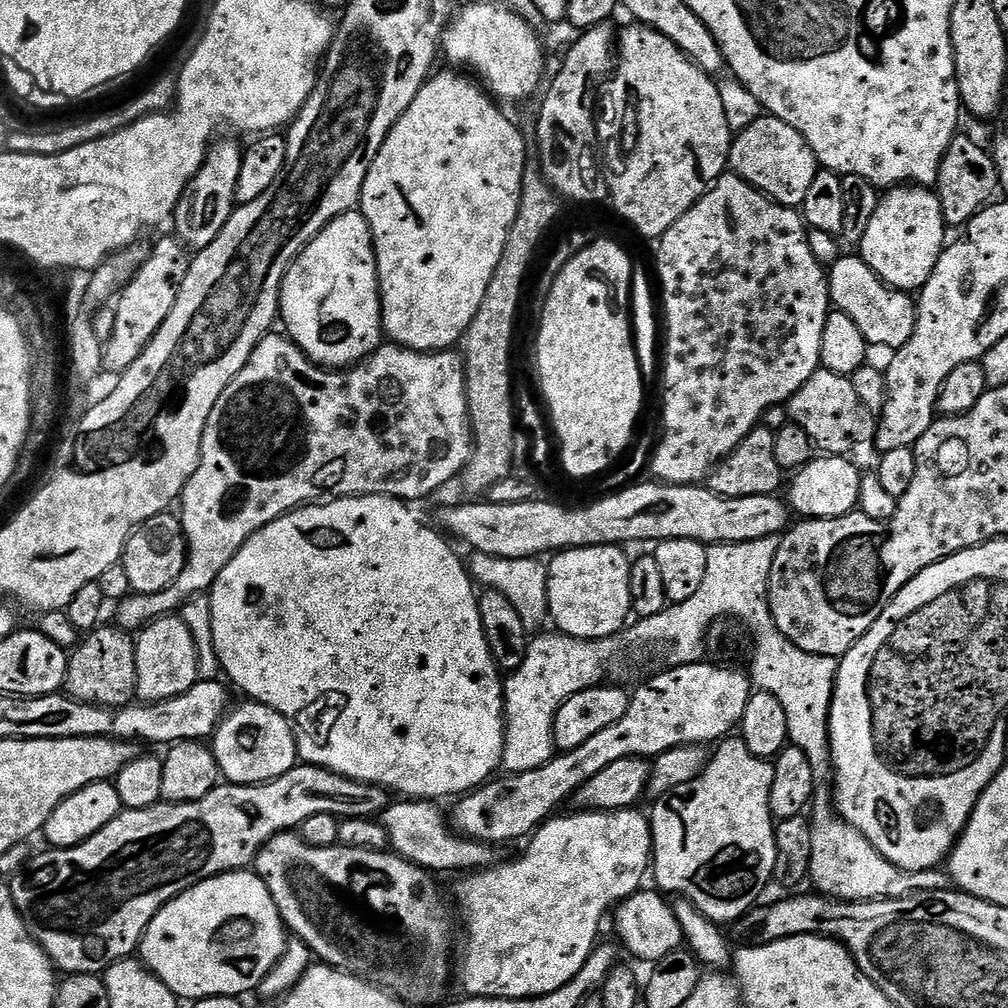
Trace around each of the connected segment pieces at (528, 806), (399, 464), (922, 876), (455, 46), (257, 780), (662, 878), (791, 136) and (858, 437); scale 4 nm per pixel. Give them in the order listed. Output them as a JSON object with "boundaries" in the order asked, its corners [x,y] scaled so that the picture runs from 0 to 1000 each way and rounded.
{"boundaries":[[[[695,657],[693,659],[672,659],[664,662],[662,665],[656,665],[640,674],[639,679],[632,687],[626,688],[623,703],[621,708],[617,708],[617,712],[613,712],[613,716],[609,716],[605,720],[601,720],[601,724],[596,724],[593,728],[589,728],[589,732],[583,733],[582,736],[577,736],[577,740],[573,740],[569,744],[564,746],[556,746],[555,748],[548,751],[546,756],[542,756],[542,760],[534,760],[534,764],[526,764],[525,766],[509,766],[507,768],[497,769],[497,774],[493,772],[485,773],[483,776],[476,779],[475,782],[463,787],[459,792],[451,795],[452,803],[446,806],[446,816],[457,829],[465,829],[468,833],[477,833],[479,837],[487,837],[489,839],[497,839],[496,837],[504,837],[507,833],[516,833],[519,831],[527,830],[528,826],[540,816],[541,813],[545,813],[553,805],[552,802],[560,793],[566,791],[574,782],[581,776],[585,776],[585,772],[589,772],[589,768],[593,768],[593,764],[601,764],[601,760],[606,760],[609,756],[617,756],[618,754],[626,754],[628,752],[650,752],[656,750],[658,746],[664,746],[670,742],[676,742],[682,738],[693,738],[695,740],[705,739],[705,734],[714,736],[723,729],[722,726],[733,719],[736,708],[740,704],[740,696],[746,691],[748,686],[748,680],[741,670],[738,671],[730,663],[713,663],[710,659],[702,659],[703,657]]],[[[267,331],[259,335],[254,346],[248,351],[244,363],[236,367],[236,371],[220,387],[220,395],[212,399],[212,407],[208,407],[208,415],[204,419],[204,427],[200,431],[200,446],[198,447],[198,461],[196,466],[188,474],[188,478],[183,480],[183,489],[177,497],[177,511],[179,521],[183,527],[183,533],[187,539],[187,557],[181,562],[181,569],[165,581],[157,589],[128,589],[118,596],[114,618],[119,624],[128,629],[138,628],[140,623],[152,619],[162,611],[178,608],[179,602],[192,589],[205,588],[212,581],[216,569],[224,565],[224,562],[240,546],[240,542],[256,526],[260,526],[268,518],[272,518],[277,512],[282,512],[307,498],[313,498],[322,488],[322,493],[336,494],[338,492],[387,492],[402,498],[417,496],[428,488],[436,486],[439,480],[444,480],[448,475],[459,469],[464,461],[464,455],[468,452],[470,434],[468,431],[468,417],[464,414],[464,378],[460,376],[459,356],[448,357],[448,349],[412,349],[401,345],[397,341],[388,339],[378,340],[369,352],[364,353],[356,361],[350,361],[348,365],[340,367],[326,367],[318,362],[311,361],[305,353],[299,349],[298,344],[291,341],[285,332]]],[[[817,780],[806,787],[804,799],[804,863],[805,876],[810,876],[809,884],[827,893],[848,895],[851,893],[887,893],[890,889],[903,889],[906,885],[926,885],[941,880],[939,864],[896,865],[887,855],[875,851],[863,835],[847,819],[843,819],[829,807],[827,790]]],[[[492,4],[457,7],[451,13],[448,23],[440,30],[438,52],[439,55],[444,55],[444,60],[448,63],[445,64],[460,69],[468,66],[467,70],[493,100],[524,99],[532,90],[532,94],[537,90],[541,78],[540,56],[536,53],[533,29],[516,16],[511,16],[504,8]]],[[[253,696],[231,701],[208,734],[218,769],[228,778],[263,778],[294,761],[294,730],[286,713],[270,702]]],[[[722,732],[713,739],[711,746],[707,745],[702,751],[702,759],[696,764],[696,768],[691,774],[681,780],[673,780],[669,785],[661,790],[656,790],[650,795],[651,798],[645,805],[645,816],[647,818],[647,851],[645,857],[646,868],[651,868],[650,880],[656,886],[664,887],[671,891],[684,893],[692,904],[700,911],[707,913],[709,917],[715,919],[725,918],[734,913],[741,905],[746,904],[755,896],[754,888],[758,885],[758,880],[767,876],[768,855],[770,854],[770,822],[768,820],[768,811],[766,801],[764,800],[764,780],[768,780],[768,761],[759,751],[749,750],[747,746],[740,741],[737,733]]],[[[761,113],[754,115],[748,125],[740,125],[740,129],[729,132],[724,167],[770,201],[789,207],[797,203],[800,188],[804,188],[804,181],[808,181],[812,170],[808,153],[804,145],[800,145],[800,137],[796,137],[788,125],[780,125],[771,115]]],[[[816,367],[810,369],[804,375],[804,379],[800,379],[800,383],[796,383],[796,387],[789,389],[780,404],[785,420],[800,427],[807,441],[814,449],[822,452],[841,452],[852,440],[857,440],[860,437],[862,439],[869,431],[870,414],[863,407],[859,407],[859,403],[855,403],[855,395],[851,395],[851,390],[847,388],[845,378],[840,373],[832,373]]]]}

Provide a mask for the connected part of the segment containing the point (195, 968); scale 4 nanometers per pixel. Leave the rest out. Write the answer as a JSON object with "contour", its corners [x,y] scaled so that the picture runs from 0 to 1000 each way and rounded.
{"contour":[[[239,863],[237,865],[221,865],[219,869],[205,870],[199,873],[197,877],[193,877],[191,881],[186,881],[179,889],[173,890],[168,897],[164,897],[143,925],[138,943],[140,945],[144,944],[147,948],[155,948],[152,952],[149,952],[150,959],[155,967],[170,979],[180,993],[193,994],[203,992],[206,988],[232,988],[238,990],[243,987],[241,984],[253,985],[259,974],[270,964],[270,960],[281,950],[283,936],[284,922],[282,913],[278,909],[276,899],[272,899],[272,891],[268,887],[264,875],[260,875],[260,871],[254,868],[253,864]]]}

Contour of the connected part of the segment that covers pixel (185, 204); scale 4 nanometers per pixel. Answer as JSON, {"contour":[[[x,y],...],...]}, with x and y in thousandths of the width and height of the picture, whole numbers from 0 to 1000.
{"contour":[[[215,138],[206,148],[206,156],[200,161],[196,173],[187,183],[183,195],[177,200],[173,211],[174,233],[188,248],[208,244],[212,236],[230,215],[234,202],[236,169],[240,165],[240,147],[230,139]]]}

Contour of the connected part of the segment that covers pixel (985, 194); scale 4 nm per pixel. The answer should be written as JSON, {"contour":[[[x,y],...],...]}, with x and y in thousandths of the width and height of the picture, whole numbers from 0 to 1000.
{"contour":[[[949,133],[938,149],[935,165],[931,169],[927,189],[933,196],[938,223],[941,227],[955,227],[972,209],[985,201],[986,195],[984,193],[993,189],[992,174],[988,168],[985,152],[983,150],[976,151],[975,145],[970,140],[963,139],[962,136],[956,135],[956,133]]]}

